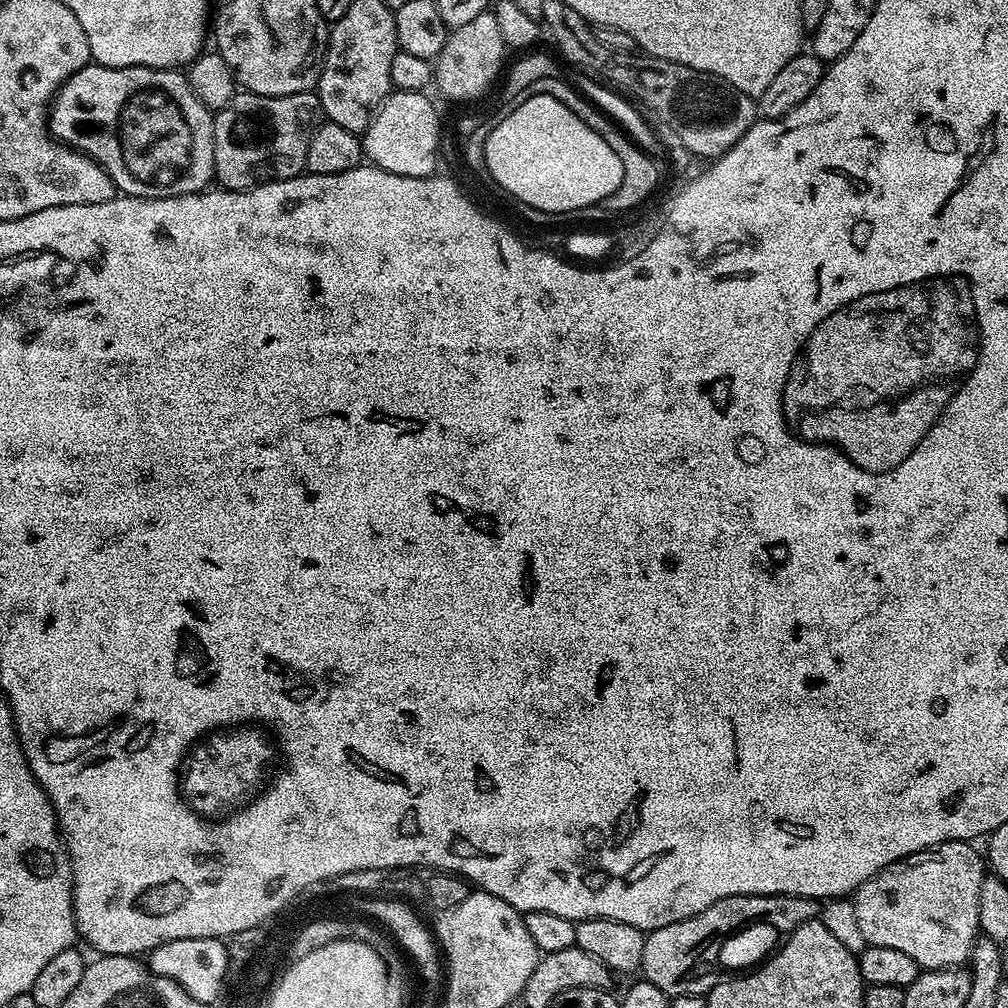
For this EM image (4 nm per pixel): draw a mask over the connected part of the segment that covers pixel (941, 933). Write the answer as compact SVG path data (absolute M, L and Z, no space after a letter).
M951 840L940 845L927 858L891 864L868 879L852 900L865 945L890 946L894 950L902 950L902 954L910 954L910 958L916 960L921 970L943 970L967 965L976 938L981 935L978 894L982 891L986 875L985 857L981 853L979 856L972 848L975 847L969 841Z

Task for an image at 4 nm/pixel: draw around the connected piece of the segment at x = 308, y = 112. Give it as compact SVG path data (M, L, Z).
M237 91L236 97L219 109L212 121L215 183L224 190L243 192L270 180L289 180L301 175L310 138L321 123L320 100L315 91L285 96Z

